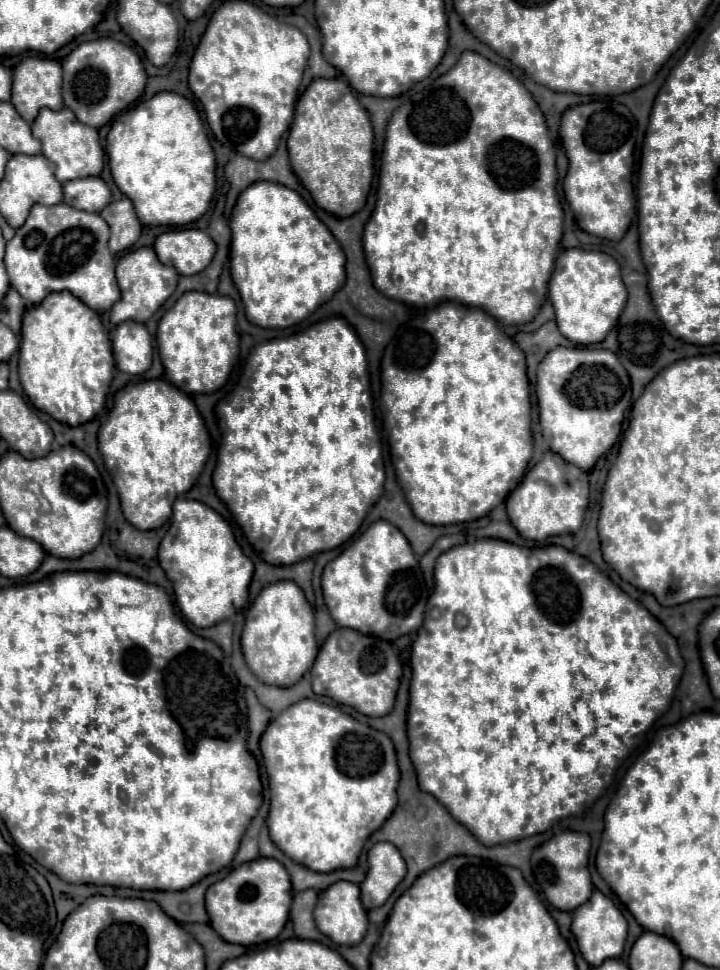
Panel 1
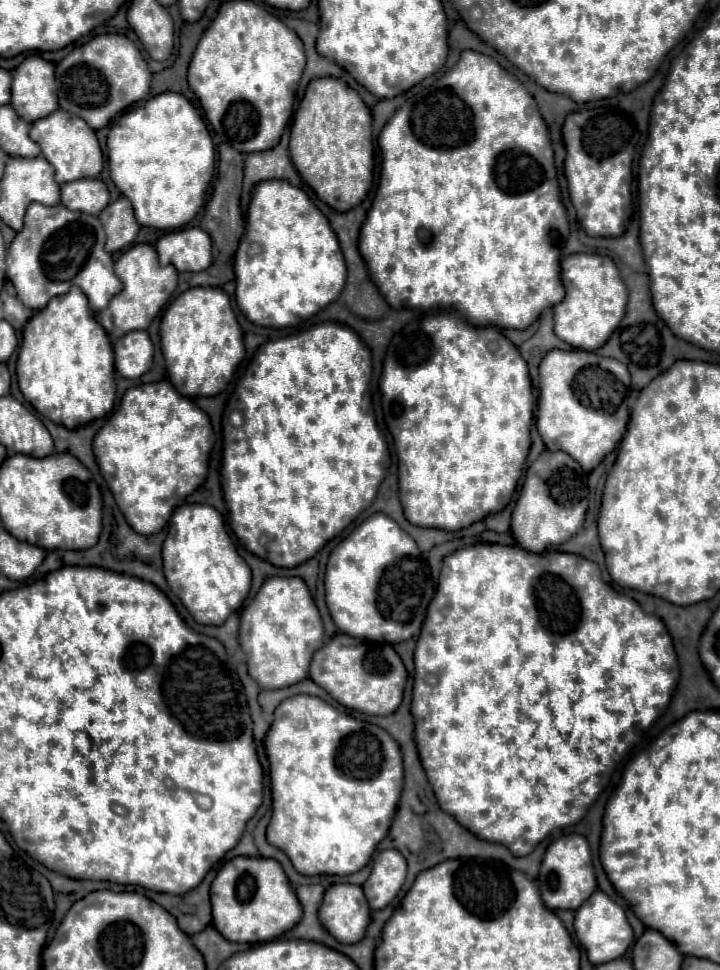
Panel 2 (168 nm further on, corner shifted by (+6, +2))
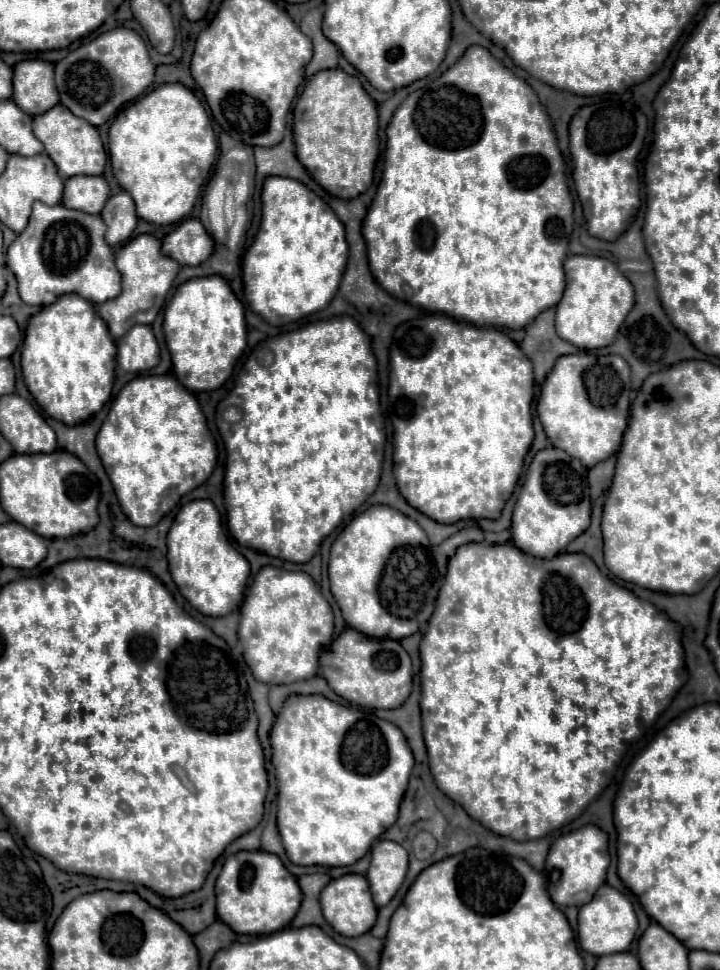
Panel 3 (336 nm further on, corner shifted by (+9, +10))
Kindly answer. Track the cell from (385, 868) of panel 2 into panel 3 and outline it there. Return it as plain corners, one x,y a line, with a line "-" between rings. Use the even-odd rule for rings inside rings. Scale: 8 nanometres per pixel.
377,841
371,849
371,865
367,879
371,883
373,901
377,907
387,905
401,887
409,867
407,851
395,841

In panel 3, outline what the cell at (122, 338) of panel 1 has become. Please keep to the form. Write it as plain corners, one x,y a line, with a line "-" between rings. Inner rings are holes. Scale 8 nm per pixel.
135,325
117,341
117,363
125,371
139,373
159,363
159,345
149,325

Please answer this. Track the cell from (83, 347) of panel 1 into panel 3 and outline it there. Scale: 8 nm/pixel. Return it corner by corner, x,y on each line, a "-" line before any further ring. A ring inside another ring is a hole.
69,293
31,317
21,353
23,379
37,405
65,425
77,425
99,413
111,397
115,375
115,339
93,303

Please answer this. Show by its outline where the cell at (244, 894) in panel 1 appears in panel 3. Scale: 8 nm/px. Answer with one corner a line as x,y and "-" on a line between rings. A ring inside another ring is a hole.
239,851
231,855
217,877
215,895
219,919
241,935
267,935
289,927
303,901
297,877
283,867
277,855
267,851

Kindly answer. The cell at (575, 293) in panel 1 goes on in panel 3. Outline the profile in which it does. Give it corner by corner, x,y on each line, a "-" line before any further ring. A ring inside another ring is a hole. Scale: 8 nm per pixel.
573,255
565,261
565,293
557,305
557,335
579,349
601,349
615,341
621,323
635,305
635,291
615,263
593,255

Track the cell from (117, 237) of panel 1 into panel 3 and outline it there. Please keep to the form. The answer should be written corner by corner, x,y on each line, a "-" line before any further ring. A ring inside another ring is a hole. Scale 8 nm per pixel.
121,191
113,197
109,197
103,213
101,213
105,225
107,225
107,235
105,241
115,247
125,243
137,225
137,215
135,215
135,201
131,201
131,195
127,191

